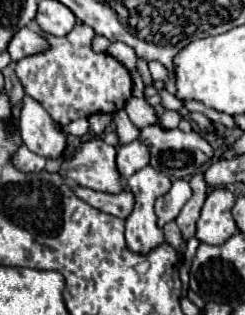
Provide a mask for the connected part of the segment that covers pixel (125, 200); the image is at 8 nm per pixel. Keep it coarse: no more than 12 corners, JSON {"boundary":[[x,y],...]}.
{"boundary":[[78,187],[74,193],[94,209],[126,219],[134,193],[118,195]]}

